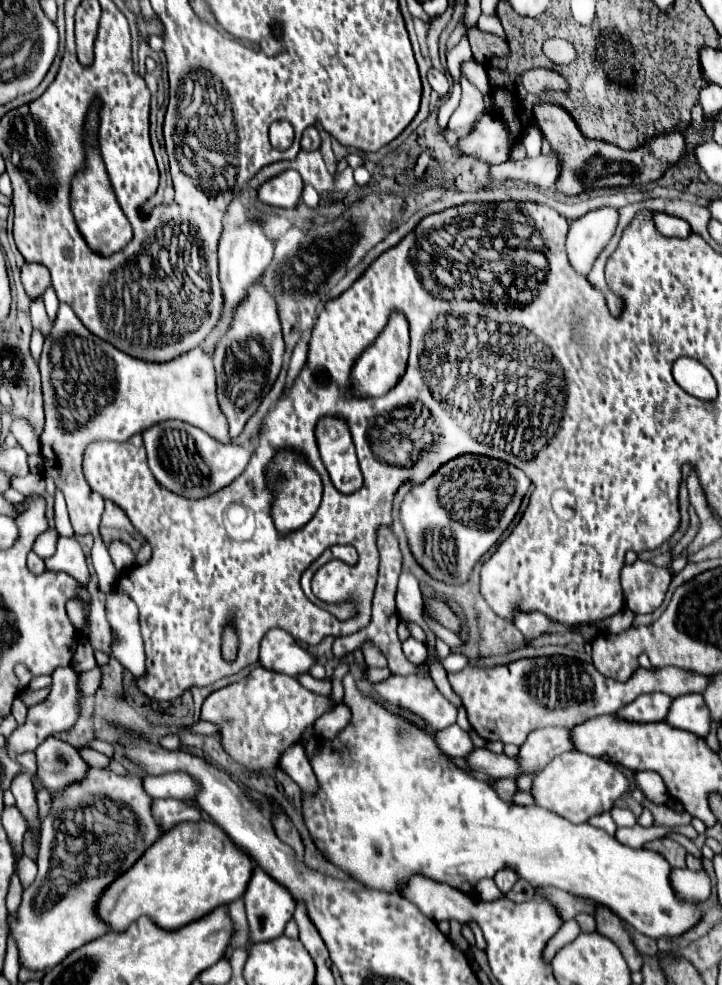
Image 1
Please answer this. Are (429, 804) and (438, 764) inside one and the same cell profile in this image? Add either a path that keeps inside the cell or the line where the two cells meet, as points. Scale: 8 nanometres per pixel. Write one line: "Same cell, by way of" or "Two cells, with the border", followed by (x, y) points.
Same cell, by way of (430, 805), (438, 785)

